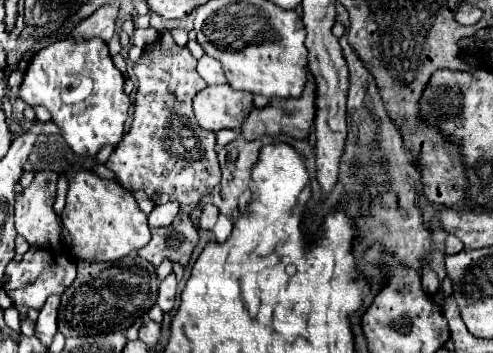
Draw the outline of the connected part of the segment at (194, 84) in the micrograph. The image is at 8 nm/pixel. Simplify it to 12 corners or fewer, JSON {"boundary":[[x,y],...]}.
{"boundary":[[168,30],[134,64],[132,126],[108,158],[126,190],[198,204],[220,182],[196,126],[206,82]]}

